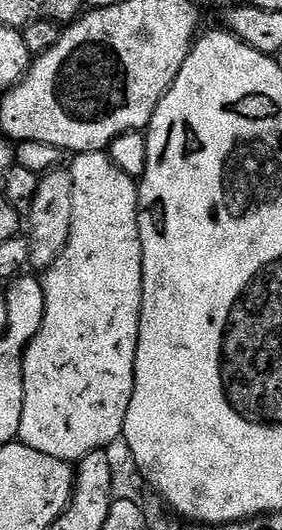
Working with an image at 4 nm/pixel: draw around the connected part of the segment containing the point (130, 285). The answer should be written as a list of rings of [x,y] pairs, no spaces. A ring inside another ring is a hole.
[[[106,151],[81,152],[72,160],[75,161],[69,165],[69,171],[73,182],[73,222],[65,250],[41,276],[45,314],[37,334],[29,342],[27,353],[23,355],[25,402],[21,410],[21,426],[17,440],[18,443],[29,446],[33,450],[41,450],[41,454],[49,454],[49,458],[78,462],[86,458],[90,452],[110,449],[110,444],[115,439],[118,441],[122,437],[125,414],[129,414],[129,402],[133,402],[135,359],[141,326],[141,302],[143,301],[143,251],[139,233],[139,184],[136,177],[125,174],[125,170],[121,170],[121,166],[113,163]]]

